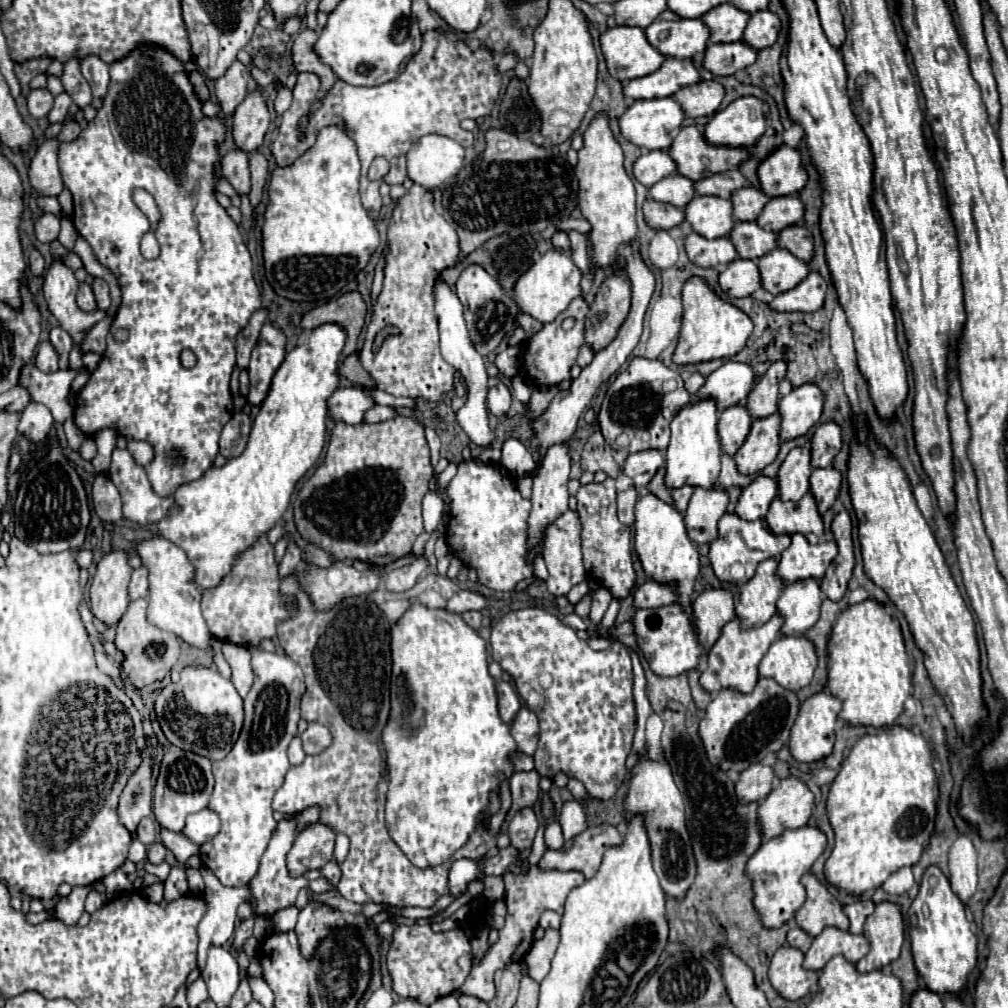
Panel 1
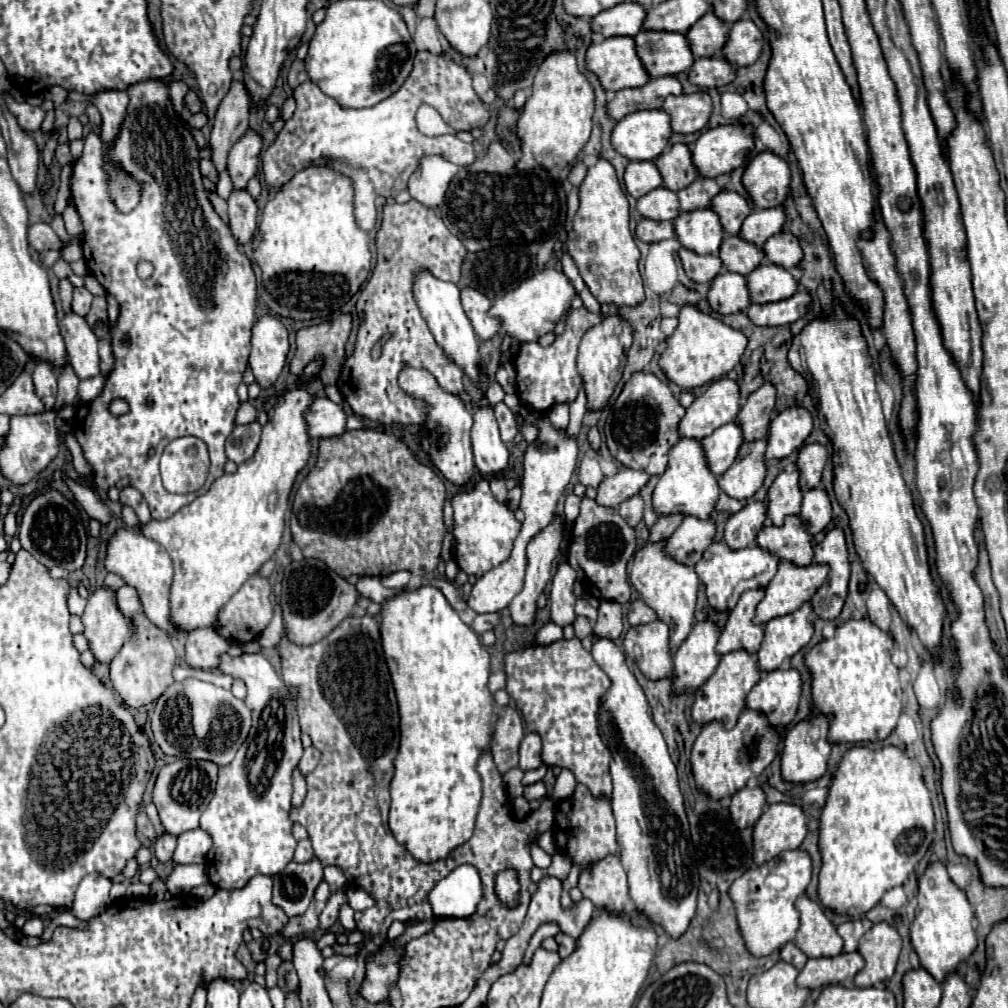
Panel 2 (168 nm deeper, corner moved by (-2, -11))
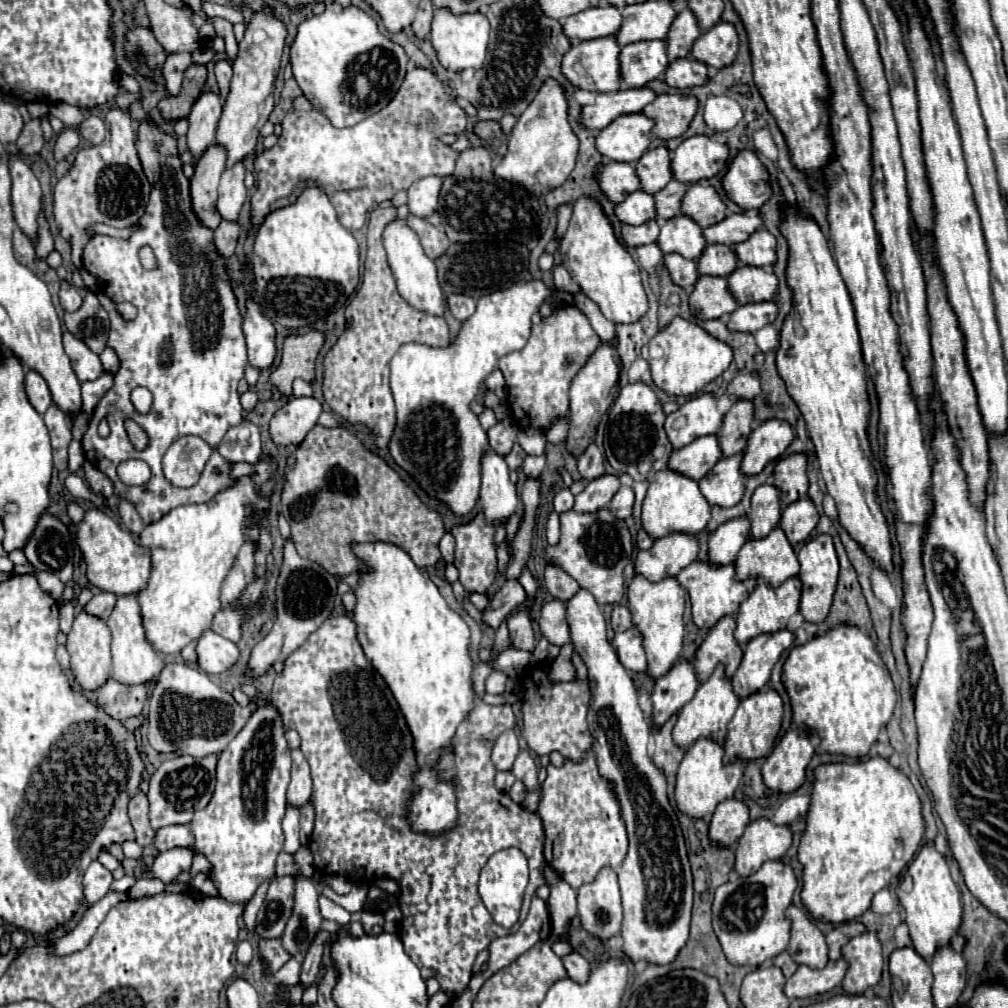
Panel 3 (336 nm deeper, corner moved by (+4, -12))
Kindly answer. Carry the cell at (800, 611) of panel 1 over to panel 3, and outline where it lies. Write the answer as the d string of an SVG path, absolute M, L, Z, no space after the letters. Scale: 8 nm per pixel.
M788 629L754 637L746 645L742 663L732 675L734 693L738 693L740 699L746 699L750 693L754 693L754 689L764 689L774 663L778 661L780 653L792 645L792 641L794 635Z

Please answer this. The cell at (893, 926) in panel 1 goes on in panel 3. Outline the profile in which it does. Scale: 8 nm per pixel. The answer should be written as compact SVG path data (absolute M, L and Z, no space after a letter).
M866 931L850 939L842 947L842 957L848 961L848 971L842 981L846 993L864 993L880 981L884 957L876 933Z

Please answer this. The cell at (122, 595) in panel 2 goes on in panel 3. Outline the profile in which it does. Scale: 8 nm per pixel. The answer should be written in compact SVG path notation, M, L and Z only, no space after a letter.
M100 591L96 593L86 605L84 605L84 611L94 615L94 617L100 617L100 619L108 619L112 609L116 605L116 595L114 593L106 593L106 591Z

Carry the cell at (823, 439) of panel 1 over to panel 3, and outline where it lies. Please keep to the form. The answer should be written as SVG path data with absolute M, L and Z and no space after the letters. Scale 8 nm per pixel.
M790 455L780 459L774 467L774 485L782 493L782 505L788 505L806 497L808 493L806 457Z

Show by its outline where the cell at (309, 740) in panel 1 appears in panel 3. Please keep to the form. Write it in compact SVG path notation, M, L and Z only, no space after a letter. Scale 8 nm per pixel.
M292 749L292 779L286 793L286 803L302 807L312 795L312 777L310 767L300 749Z

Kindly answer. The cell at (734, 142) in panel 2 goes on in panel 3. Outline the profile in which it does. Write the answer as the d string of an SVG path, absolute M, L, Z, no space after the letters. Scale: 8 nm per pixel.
M708 135L684 139L672 153L670 169L674 179L698 183L700 179L714 177L728 161L728 147L710 141Z

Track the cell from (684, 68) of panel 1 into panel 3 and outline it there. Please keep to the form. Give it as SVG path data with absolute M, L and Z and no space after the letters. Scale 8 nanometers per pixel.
M648 87L640 89L620 89L614 93L598 93L594 105L586 105L580 111L580 125L590 131L600 131L610 125L616 117L628 113L640 113L656 93Z

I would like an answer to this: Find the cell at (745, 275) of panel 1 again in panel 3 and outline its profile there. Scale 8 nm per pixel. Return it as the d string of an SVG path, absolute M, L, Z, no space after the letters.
M702 275L688 297L690 313L696 319L720 319L736 309L734 297L728 293L724 277Z

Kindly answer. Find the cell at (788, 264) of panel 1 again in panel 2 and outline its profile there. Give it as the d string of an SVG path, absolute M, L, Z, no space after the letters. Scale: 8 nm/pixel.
M766 262L748 276L748 290L754 304L780 302L796 294L798 282L778 264Z

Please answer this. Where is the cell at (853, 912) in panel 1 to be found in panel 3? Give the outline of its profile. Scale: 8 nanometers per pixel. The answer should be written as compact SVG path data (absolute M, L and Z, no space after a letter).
M850 921L850 923L844 923L844 925L838 925L834 927L828 935L826 935L826 943L828 943L828 949L830 949L830 959L836 961L842 957L842 945L846 945L852 937L864 933L866 927L860 923L860 921Z

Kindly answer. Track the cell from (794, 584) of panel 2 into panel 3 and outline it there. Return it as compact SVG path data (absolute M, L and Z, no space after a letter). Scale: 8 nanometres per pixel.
M790 577L788 581L784 581L778 589L772 589L768 583L758 581L756 589L752 591L752 595L740 605L740 611L736 615L736 629L734 629L734 639L744 645L750 639L762 635L762 633L776 633L780 629L786 629L788 619L798 613L798 605L800 605L800 589L802 583L798 577Z

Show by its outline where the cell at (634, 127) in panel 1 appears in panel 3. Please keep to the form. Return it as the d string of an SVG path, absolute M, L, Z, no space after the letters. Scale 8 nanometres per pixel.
M642 113L622 115L596 135L596 149L610 161L636 163L648 149L654 121Z

